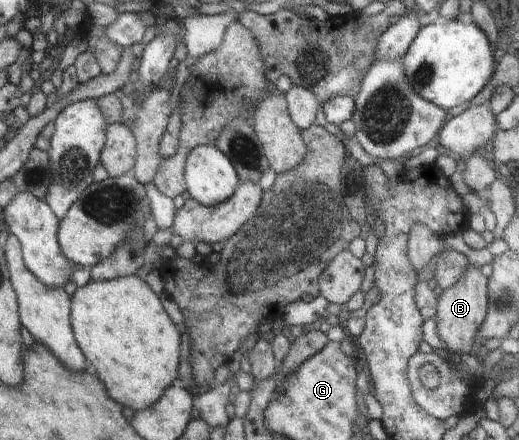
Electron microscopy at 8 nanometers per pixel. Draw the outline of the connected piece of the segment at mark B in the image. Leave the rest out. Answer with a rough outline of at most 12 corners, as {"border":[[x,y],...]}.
{"border":[[468,262],[443,289],[434,320],[447,350],[473,354],[487,277]]}

